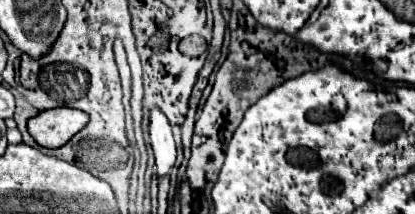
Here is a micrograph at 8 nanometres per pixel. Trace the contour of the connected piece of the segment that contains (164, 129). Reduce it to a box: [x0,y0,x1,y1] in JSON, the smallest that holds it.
[149,110,177,176]

